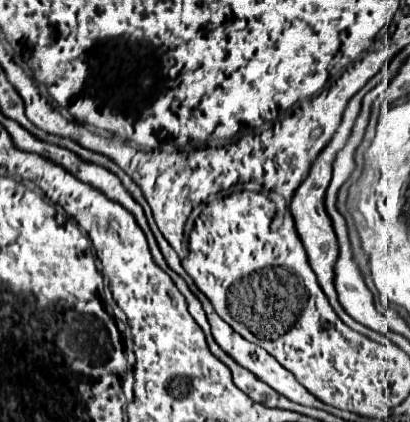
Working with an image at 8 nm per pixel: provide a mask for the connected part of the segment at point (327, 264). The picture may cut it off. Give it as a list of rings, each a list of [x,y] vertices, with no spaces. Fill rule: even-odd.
[[[363,87],[361,91],[357,91],[357,93],[349,99],[349,103],[347,103],[347,107],[345,107],[345,113],[343,113],[343,121],[339,123],[339,127],[337,127],[335,135],[331,137],[331,141],[327,143],[327,147],[325,147],[325,149],[317,155],[317,159],[313,161],[311,171],[309,171],[307,179],[305,179],[305,181],[299,185],[299,189],[295,191],[289,209],[291,209],[291,215],[293,215],[293,219],[295,219],[295,227],[297,227],[297,233],[299,233],[299,237],[301,237],[301,243],[303,243],[303,247],[305,247],[305,251],[307,251],[311,269],[317,273],[317,283],[319,283],[321,291],[325,293],[329,305],[331,305],[333,311],[337,313],[337,317],[339,317],[347,327],[351,327],[353,331],[357,331],[357,333],[369,337],[371,341],[381,343],[381,341],[385,339],[383,335],[379,335],[379,333],[375,333],[375,331],[363,327],[361,323],[353,321],[353,319],[341,309],[341,305],[339,305],[339,301],[337,301],[337,291],[335,291],[335,285],[333,285],[333,267],[335,267],[337,253],[339,253],[339,251],[337,251],[337,237],[335,237],[335,231],[333,231],[333,227],[331,227],[331,219],[329,219],[329,215],[327,215],[327,211],[325,211],[325,205],[323,205],[325,189],[327,189],[327,185],[329,185],[329,181],[331,181],[333,157],[335,157],[337,149],[341,149],[341,145],[345,145],[345,137],[349,135],[349,129],[351,129],[351,125],[353,125],[357,113],[359,113],[359,109],[361,109],[361,99],[363,99],[363,95],[365,95],[367,91],[369,91],[369,89]]]

